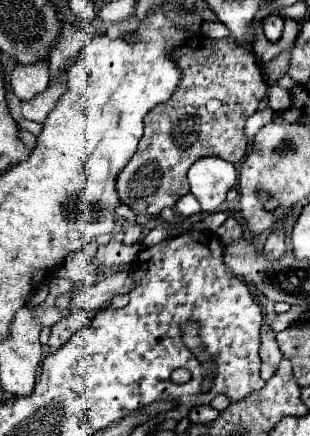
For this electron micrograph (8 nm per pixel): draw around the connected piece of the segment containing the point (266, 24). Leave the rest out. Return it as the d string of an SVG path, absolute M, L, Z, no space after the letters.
M265 17L263 19L263 31L265 31L265 37L269 39L269 43L277 43L283 35L281 17Z

